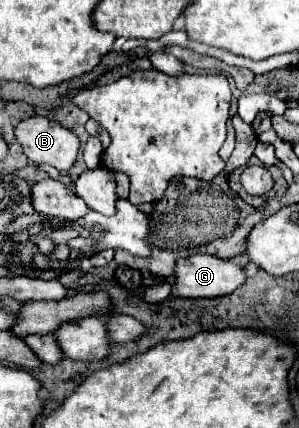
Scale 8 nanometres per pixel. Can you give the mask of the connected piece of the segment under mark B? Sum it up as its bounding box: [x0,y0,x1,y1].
[16,116,78,172]

